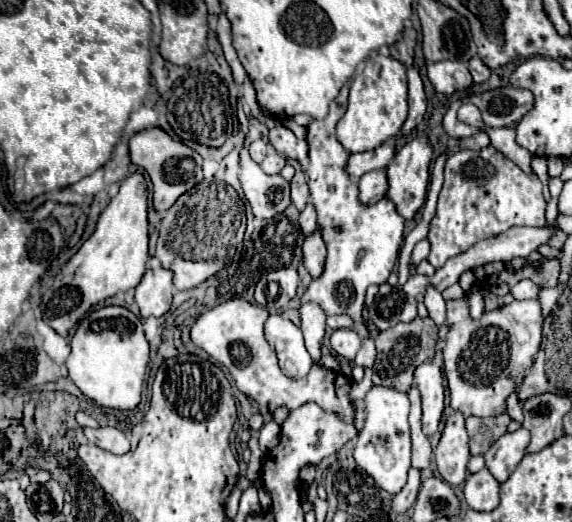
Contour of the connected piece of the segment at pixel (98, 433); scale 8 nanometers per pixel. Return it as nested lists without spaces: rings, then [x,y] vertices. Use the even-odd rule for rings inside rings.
[[[83,428],[87,440],[107,452],[113,454],[127,454],[129,452],[129,438],[117,428]]]

